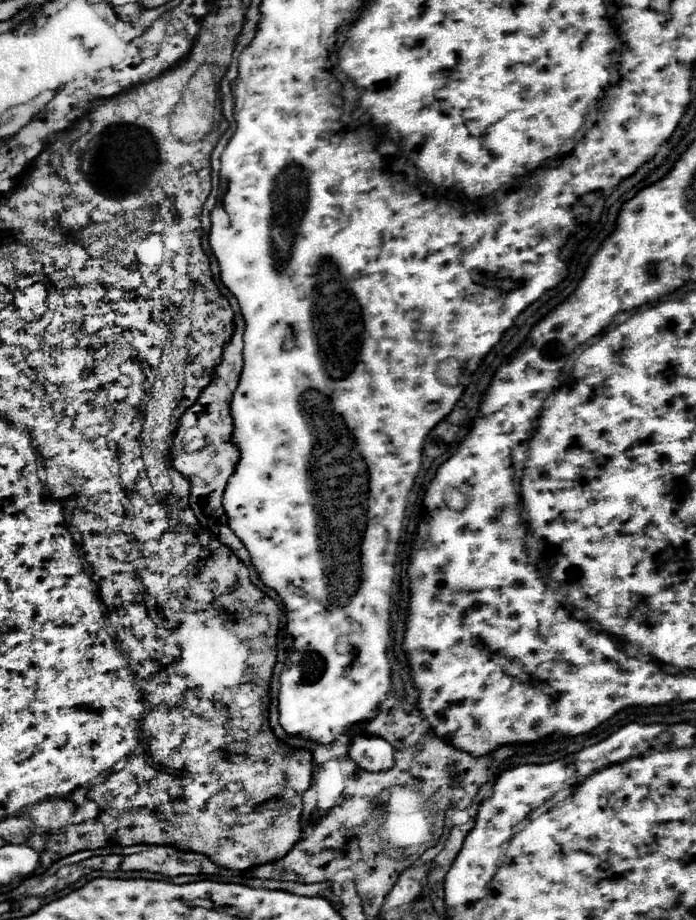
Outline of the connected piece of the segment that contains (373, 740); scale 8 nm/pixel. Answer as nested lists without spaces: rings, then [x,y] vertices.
[[[358,735],[352,739],[350,759],[366,771],[388,771],[394,767],[394,749],[380,737]]]

